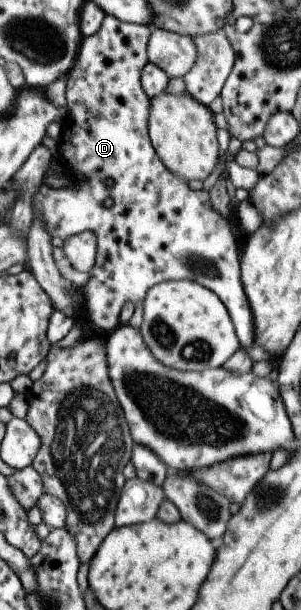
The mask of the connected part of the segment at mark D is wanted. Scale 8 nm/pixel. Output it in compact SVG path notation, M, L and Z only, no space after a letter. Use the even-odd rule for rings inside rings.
M107 16L102 19L102 22L100 23L100 28L97 29L97 31L90 36L85 36L80 41L80 44L78 45L78 50L75 55L75 59L73 60L73 65L71 66L71 69L66 73L66 86L64 91L65 101L66 101L66 112L64 113L64 116L62 117L62 120L59 121L60 124L60 134L58 135L58 139L56 140L57 144L57 153L52 156L54 163L60 168L60 171L55 171L55 169L51 169L54 172L56 172L58 175L62 175L65 177L68 181L67 186L64 187L51 187L47 186L47 184L41 182L37 189L35 190L35 193L31 196L30 202L32 205L32 215L33 217L38 216L40 220L43 222L44 228L46 229L46 232L50 235L50 237L59 237L59 239L65 239L66 236L72 235L72 234L78 234L79 232L89 230L94 233L94 236L96 237L96 256L94 259L93 267L88 271L89 278L87 279L87 282L81 286L77 291L80 295L80 305L82 306L82 313L84 316L88 318L91 323L93 323L93 327L97 327L97 333L101 334L103 336L107 335L113 329L119 325L118 323L118 315L120 314L120 309L123 307L123 304L125 302L131 302L133 305L137 305L137 303L142 303L143 298L145 297L146 291L155 284L171 281L171 280L191 280L194 282L197 282L199 285L202 285L204 288L207 288L209 291L212 291L218 298L219 301L223 302L223 305L225 306L225 309L227 310L229 319L231 320L232 326L234 327L234 332L236 335L236 338L238 339L238 342L240 343L241 347L251 347L254 343L254 337L253 337L253 322L252 322L252 313L249 307L249 302L247 301L247 298L245 297L242 283L240 282L240 269L239 269L239 257L241 252L241 244L240 242L237 242L235 240L235 237L233 237L233 233L231 233L231 227L229 227L228 223L224 220L223 216L220 216L211 205L209 194L205 191L192 191L187 186L187 182L180 177L174 176L171 172L168 171L168 169L163 165L163 162L159 159L159 156L154 152L153 147L151 147L150 141L148 140L148 133L147 133L147 120L148 120L148 97L143 93L143 90L140 86L140 71L143 65L145 65L145 62L148 61L146 56L146 45L148 37L151 35L152 29L149 25L137 25L137 24L130 24L127 22L120 22L118 19L115 19L114 17ZM105 197L111 197L113 203L111 207L105 208L102 204L103 199Z

